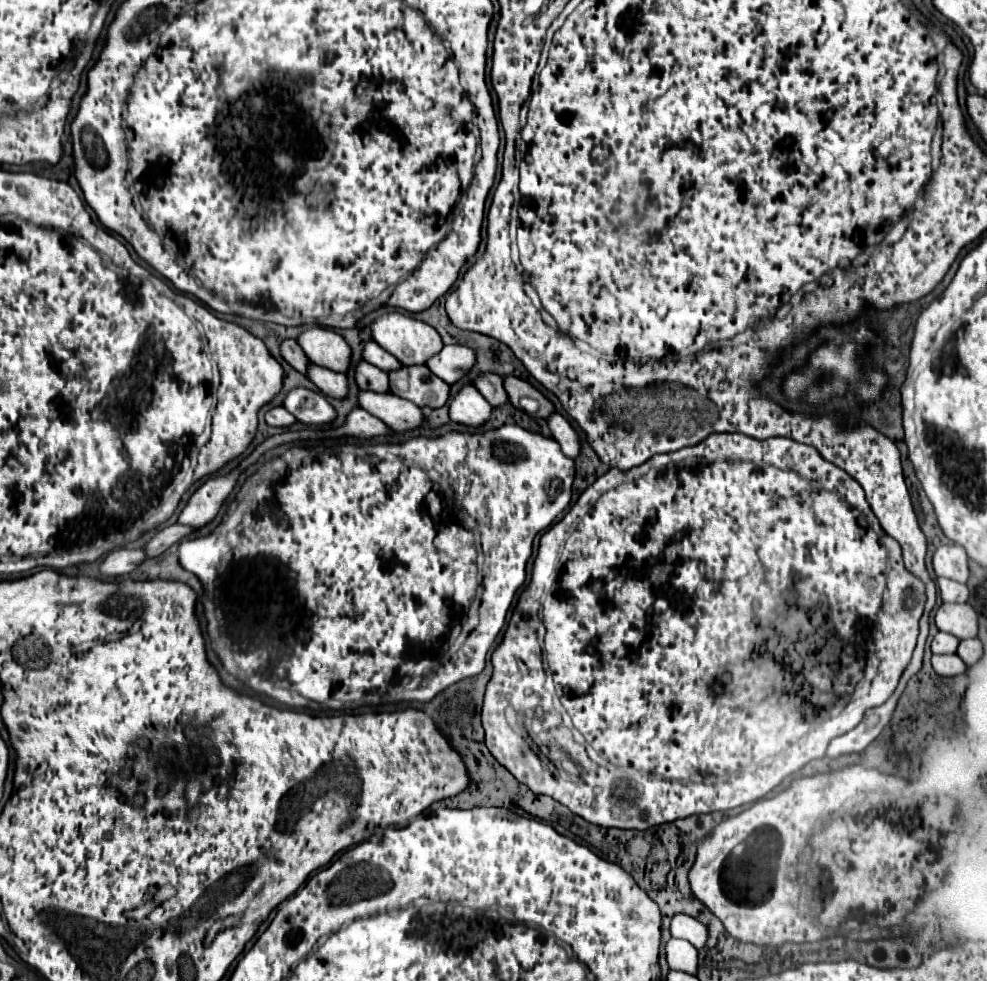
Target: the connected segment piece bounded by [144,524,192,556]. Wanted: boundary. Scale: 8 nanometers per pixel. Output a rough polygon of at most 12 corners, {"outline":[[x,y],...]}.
{"outline":[[166,526],[146,544],[146,556],[160,556],[192,532],[190,526]]}

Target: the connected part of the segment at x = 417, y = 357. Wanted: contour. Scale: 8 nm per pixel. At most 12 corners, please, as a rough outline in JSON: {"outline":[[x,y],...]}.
{"outline":[[396,310],[372,338],[402,364],[424,364],[444,346],[430,324]]}

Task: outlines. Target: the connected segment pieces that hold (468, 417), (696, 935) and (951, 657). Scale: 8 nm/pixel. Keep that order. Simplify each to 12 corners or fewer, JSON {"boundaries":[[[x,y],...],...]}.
{"boundaries":[[[472,384],[450,402],[450,420],[480,426],[492,406]],[[674,914],[670,934],[702,948],[706,926],[688,914]],[[956,654],[932,656],[940,676],[958,676],[966,664]]]}

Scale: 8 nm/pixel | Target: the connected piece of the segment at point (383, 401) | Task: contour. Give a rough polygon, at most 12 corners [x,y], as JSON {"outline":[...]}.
{"outline":[[360,390],[358,402],[390,430],[424,422],[416,404],[392,392]]}

